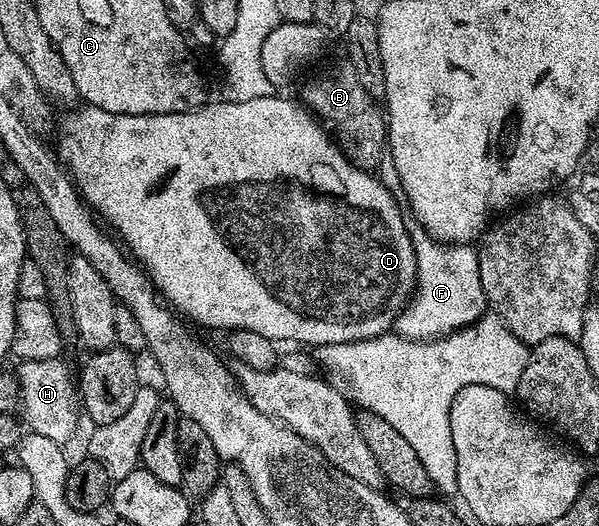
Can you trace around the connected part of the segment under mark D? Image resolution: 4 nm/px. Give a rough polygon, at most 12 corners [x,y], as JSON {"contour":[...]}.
{"contour":[[301,101],[82,104],[56,154],[157,291],[387,333],[393,192]]}

